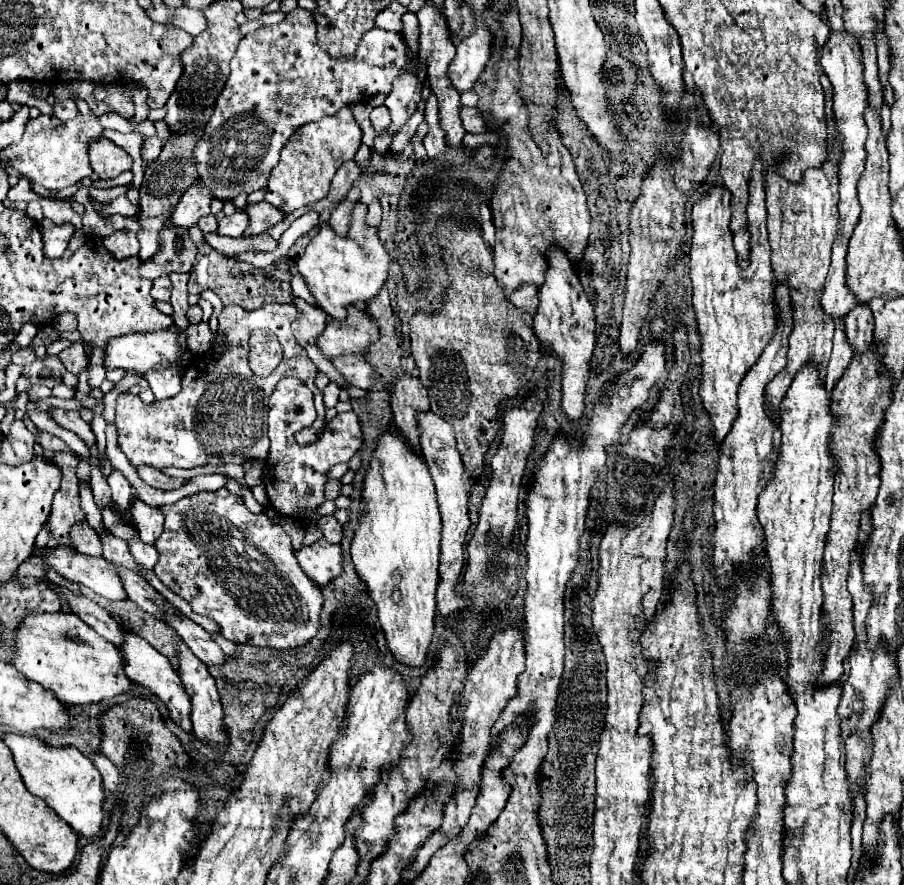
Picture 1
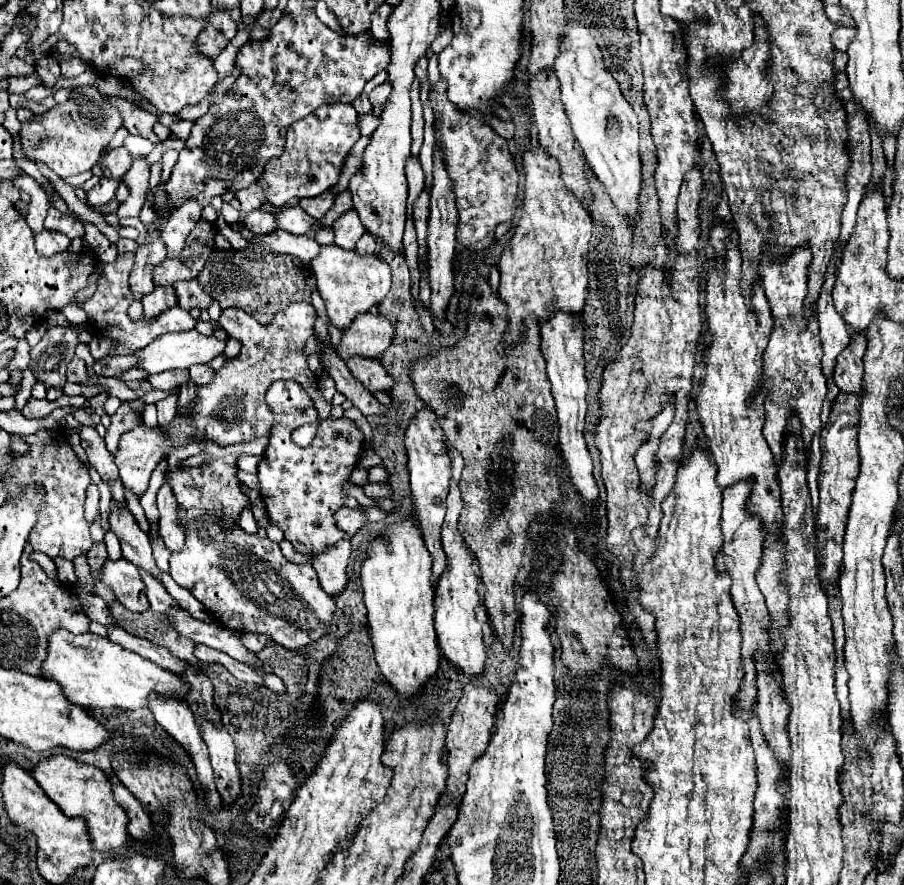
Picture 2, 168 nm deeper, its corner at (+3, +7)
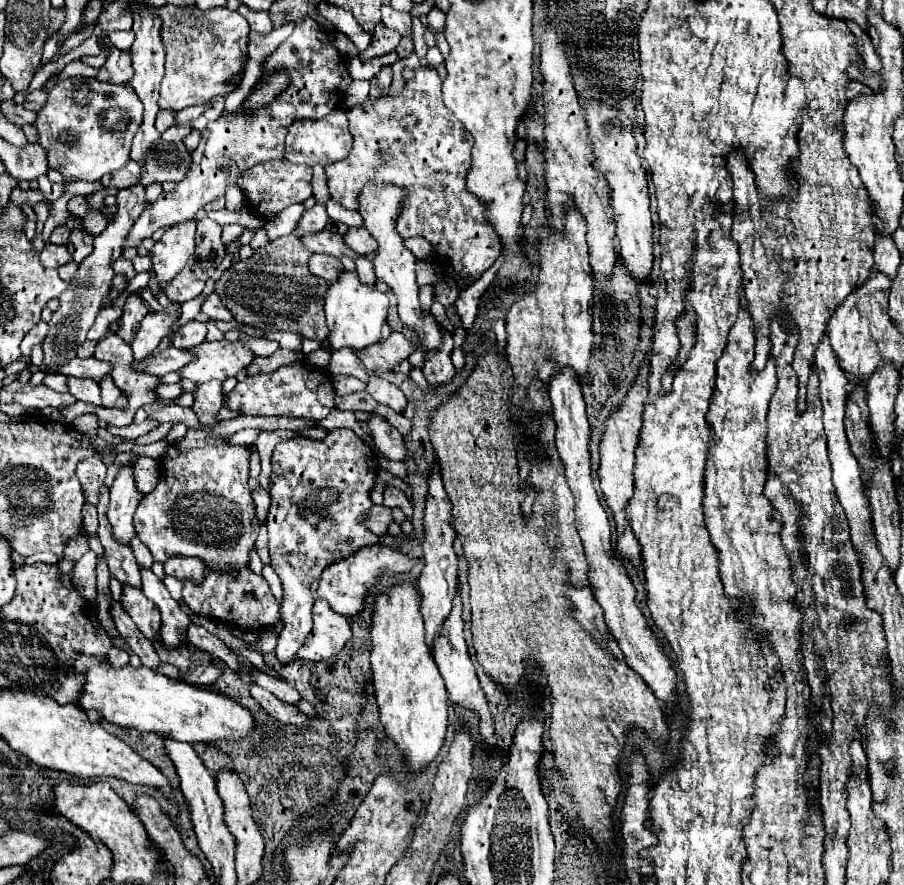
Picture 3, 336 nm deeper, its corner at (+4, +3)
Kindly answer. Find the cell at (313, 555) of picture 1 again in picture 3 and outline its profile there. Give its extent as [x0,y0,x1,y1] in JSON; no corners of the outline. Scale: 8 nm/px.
[318,545,414,617]

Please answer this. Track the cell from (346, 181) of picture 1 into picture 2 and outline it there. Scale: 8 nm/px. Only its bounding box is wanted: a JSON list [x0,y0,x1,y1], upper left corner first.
[299,189,335,219]

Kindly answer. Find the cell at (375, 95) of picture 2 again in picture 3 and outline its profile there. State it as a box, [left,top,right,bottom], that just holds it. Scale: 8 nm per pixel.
[370,65,392,97]

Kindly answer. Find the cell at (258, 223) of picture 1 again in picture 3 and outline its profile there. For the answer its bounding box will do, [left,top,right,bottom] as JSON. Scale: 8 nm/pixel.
[300,229,360,259]

